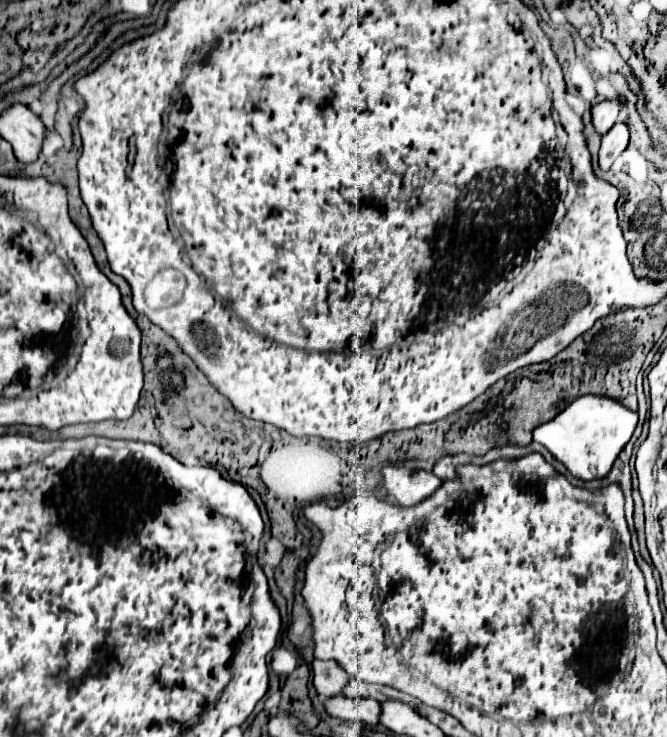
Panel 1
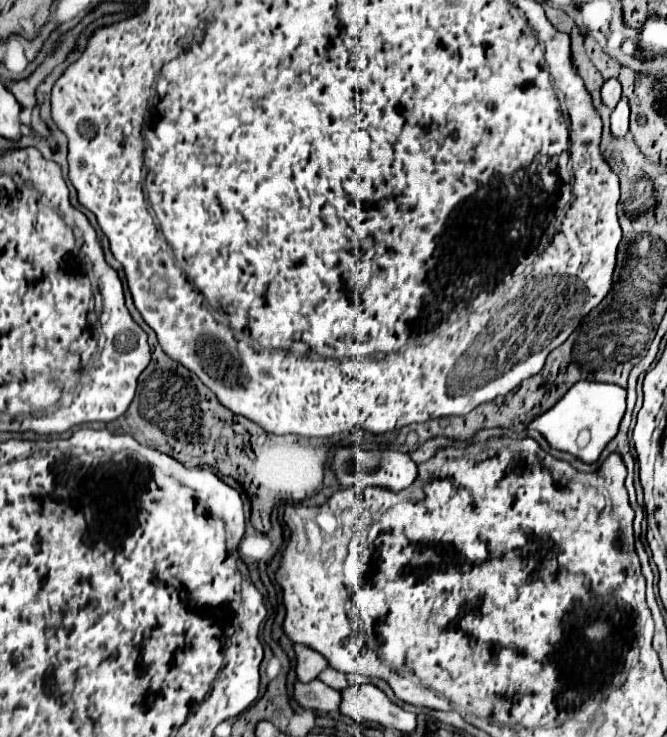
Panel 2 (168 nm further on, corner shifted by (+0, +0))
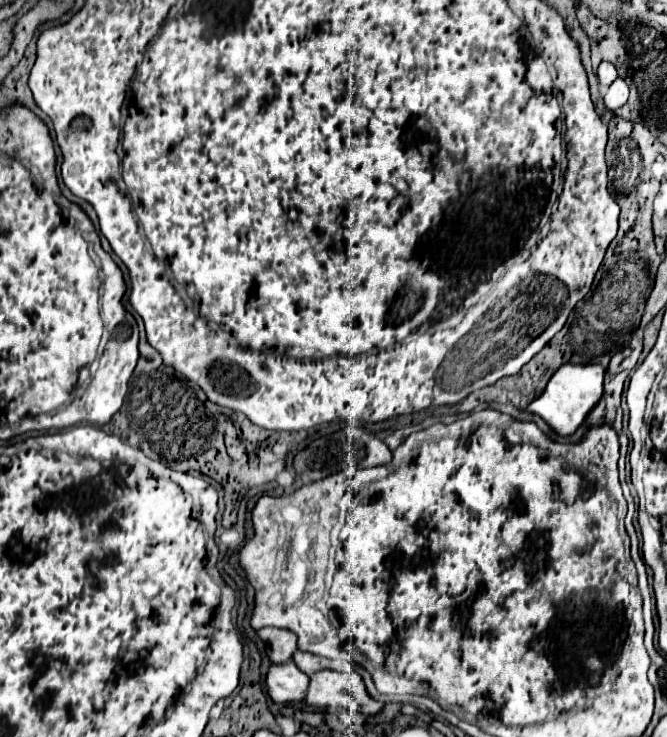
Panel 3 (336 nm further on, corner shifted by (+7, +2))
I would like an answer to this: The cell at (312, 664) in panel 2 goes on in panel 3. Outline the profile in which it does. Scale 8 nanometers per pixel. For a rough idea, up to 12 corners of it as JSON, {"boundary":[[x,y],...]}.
{"boundary":[[264,627],[258,635],[270,645],[272,663],[288,663],[298,637],[288,629]]}

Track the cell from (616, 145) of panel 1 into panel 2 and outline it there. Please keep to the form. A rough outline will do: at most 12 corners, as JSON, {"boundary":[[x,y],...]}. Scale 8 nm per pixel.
{"boundary":[[623,97],[611,113],[611,133],[629,133],[629,103]]}

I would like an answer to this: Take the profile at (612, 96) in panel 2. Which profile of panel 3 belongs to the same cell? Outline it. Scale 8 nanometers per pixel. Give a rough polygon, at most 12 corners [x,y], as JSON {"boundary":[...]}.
{"boundary":[[600,63],[598,79],[606,89],[618,79],[612,63]]}

